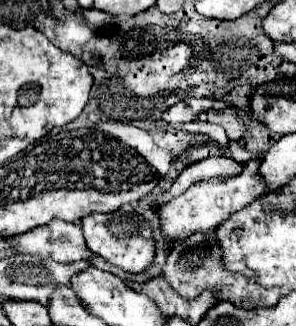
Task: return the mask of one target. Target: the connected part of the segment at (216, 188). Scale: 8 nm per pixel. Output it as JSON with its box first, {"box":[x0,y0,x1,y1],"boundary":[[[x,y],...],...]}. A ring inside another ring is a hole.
{"box":[160,161,264,241],"boundary":[[[246,161],[244,171],[238,177],[232,177],[228,181],[210,179],[192,185],[188,191],[184,191],[180,197],[174,197],[166,205],[160,207],[160,225],[166,233],[166,239],[170,241],[182,241],[188,239],[194,233],[206,233],[216,229],[220,223],[224,223],[232,213],[240,211],[242,207],[250,205],[260,193],[264,193],[264,187],[258,183],[258,165],[260,161]]]}

